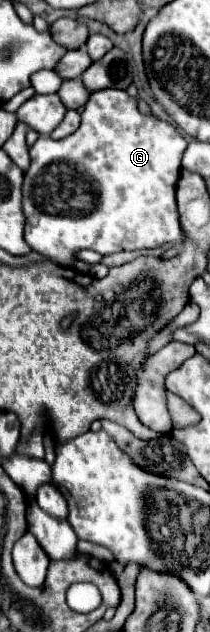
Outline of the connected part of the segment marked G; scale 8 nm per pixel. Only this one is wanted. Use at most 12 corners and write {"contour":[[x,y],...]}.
{"contour":[[123,89],[41,135],[25,241],[71,267],[183,243],[181,131]]}

